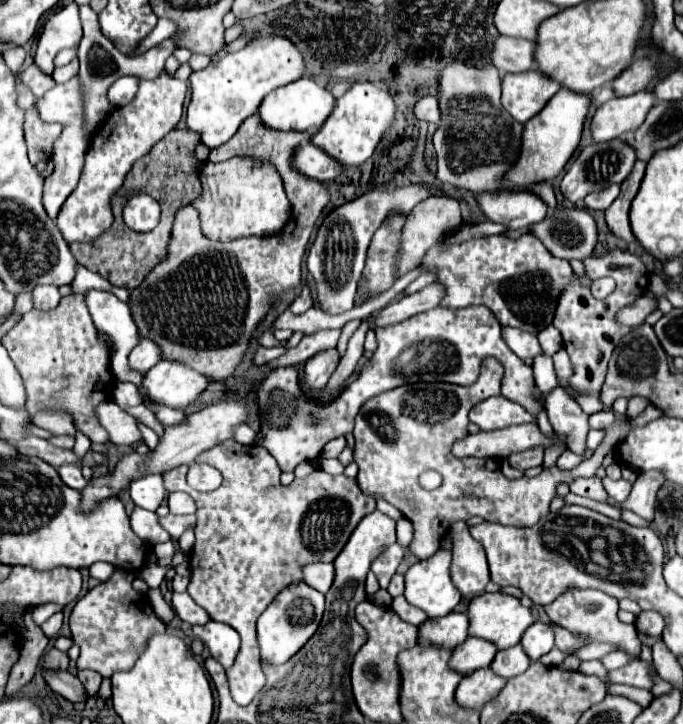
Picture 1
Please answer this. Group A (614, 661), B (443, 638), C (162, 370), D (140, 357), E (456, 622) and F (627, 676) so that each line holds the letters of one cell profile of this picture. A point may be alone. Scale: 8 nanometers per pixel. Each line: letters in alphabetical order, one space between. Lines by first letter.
A
B E
C
D
F

